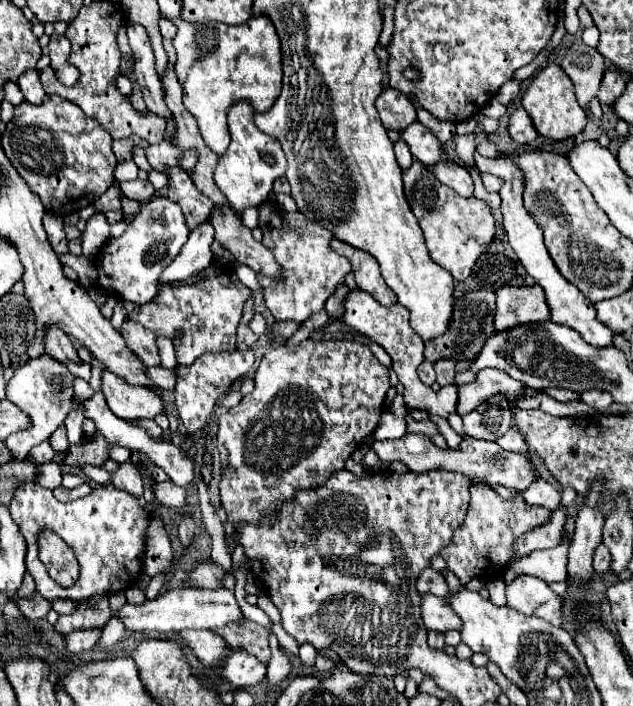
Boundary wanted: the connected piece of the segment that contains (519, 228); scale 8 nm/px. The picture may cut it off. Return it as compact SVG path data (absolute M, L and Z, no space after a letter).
M479 153L474 154L475 163L479 169L483 169L485 173L493 173L493 175L501 175L503 177L503 187L499 191L501 199L503 199L503 205L501 205L501 213L503 213L503 227L507 231L507 237L509 237L509 245L513 247L513 251L517 253L519 261L523 263L527 275L535 277L535 281L543 287L545 291L545 297L547 297L547 305L551 309L551 321L553 323L559 323L559 325L565 325L565 327L571 327L575 329L587 343L595 345L595 347L605 347L605 345L611 345L613 341L613 331L609 331L603 323L597 321L597 315L595 315L595 307L593 303L581 293L577 291L555 267L553 259L549 257L545 245L543 245L543 233L541 229L535 225L533 219L529 219L529 213L525 211L523 207L523 175L521 171L517 169L517 165L513 165L509 159L485 159L481 157Z

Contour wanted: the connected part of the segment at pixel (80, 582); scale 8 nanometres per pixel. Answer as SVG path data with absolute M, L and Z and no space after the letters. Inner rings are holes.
M19 483L13 501L9 505L11 517L19 525L21 533L27 539L27 569L37 583L37 591L53 601L53 599L85 599L95 593L109 595L113 591L121 591L131 587L141 573L141 557L145 553L145 531L149 527L149 517L145 517L143 509L137 503L137 497L113 487L99 485L91 495L81 497L77 501L61 503L55 495L41 487L39 483ZM53 531L75 551L79 561L80 573L73 587L57 585L43 567L39 559L39 533Z

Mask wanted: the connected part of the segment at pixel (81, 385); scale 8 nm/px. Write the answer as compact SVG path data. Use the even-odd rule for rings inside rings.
M75 379L73 389L75 389L75 395L77 395L77 401L87 399L87 397L91 397L91 395L95 394L95 391L89 387L89 383L83 381L83 379Z

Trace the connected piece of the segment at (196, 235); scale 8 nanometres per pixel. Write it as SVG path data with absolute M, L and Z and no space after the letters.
M209 223L197 225L191 231L191 235L189 235L187 243L183 245L181 253L177 255L177 259L169 267L165 267L165 271L161 273L161 283L181 281L181 279L187 279L193 273L205 269L207 263L213 261L211 243L213 243L213 227Z

